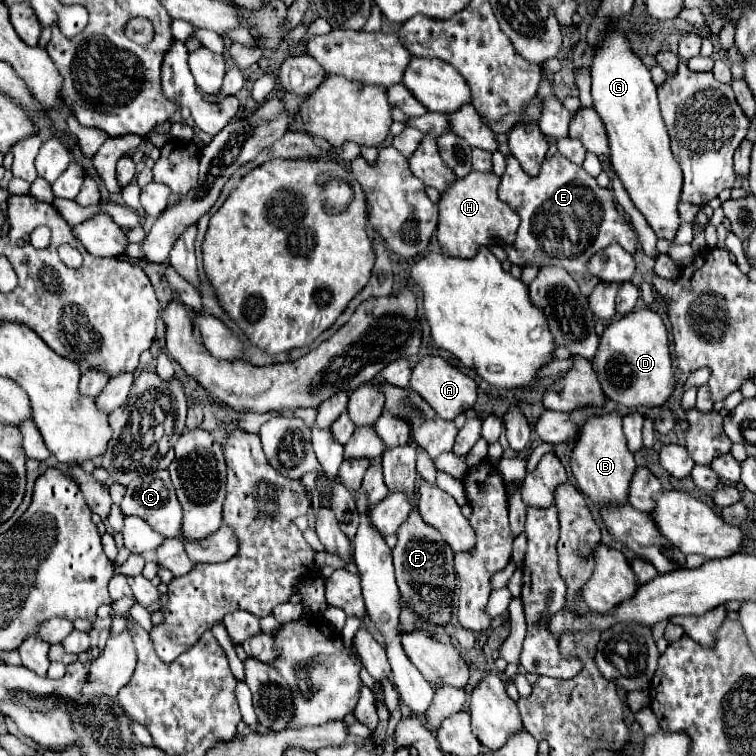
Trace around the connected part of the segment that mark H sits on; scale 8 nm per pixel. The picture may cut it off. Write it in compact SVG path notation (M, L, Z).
M471 172L465 178L459 178L441 194L439 200L439 226L437 240L445 254L455 258L473 258L477 248L515 242L515 234L519 228L519 216L497 196L499 176L493 172Z

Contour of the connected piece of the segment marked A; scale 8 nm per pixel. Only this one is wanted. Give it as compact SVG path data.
M441 356L421 358L421 362L413 368L411 388L419 392L419 396L423 396L443 420L453 420L457 414L471 410L477 400L477 384L469 376L465 376L461 370L451 366L447 360L443 360Z

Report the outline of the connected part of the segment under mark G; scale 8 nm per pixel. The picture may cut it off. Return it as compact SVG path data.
M617 28L605 32L601 44L597 46L591 78L595 110L605 122L609 134L609 156L615 172L619 174L635 208L653 228L655 236L673 240L681 226L677 204L681 196L683 174L669 148L669 134L659 112L657 86L651 80L651 72L633 54L625 34L621 34Z

